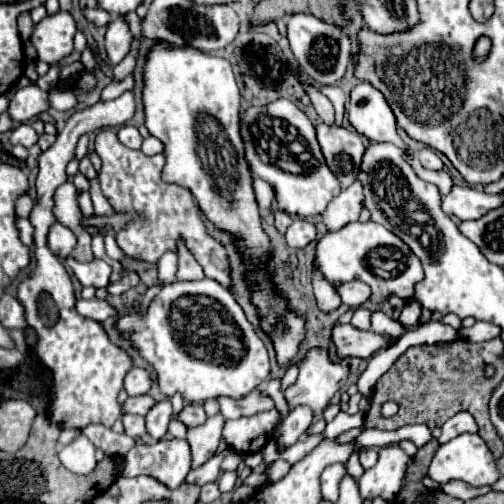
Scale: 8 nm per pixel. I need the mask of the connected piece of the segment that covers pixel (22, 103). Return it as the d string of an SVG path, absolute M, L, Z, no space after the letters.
M24 87L24 89L16 91L16 95L8 107L8 113L12 115L14 121L24 123L48 109L50 109L48 91L44 91L40 87Z

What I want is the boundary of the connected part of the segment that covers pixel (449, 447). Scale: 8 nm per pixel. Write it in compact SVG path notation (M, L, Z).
M462 433L456 439L440 445L430 463L428 475L440 485L444 485L452 479L462 479L470 485L494 485L502 477L492 451L488 451L488 445L484 443L484 439L474 433Z

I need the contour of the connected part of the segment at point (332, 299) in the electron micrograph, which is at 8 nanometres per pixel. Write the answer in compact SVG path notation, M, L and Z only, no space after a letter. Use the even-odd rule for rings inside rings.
M316 269L312 271L312 283L314 283L314 295L316 295L316 301L318 301L318 309L322 313L336 311L342 305L338 291L328 281L324 281L324 277Z

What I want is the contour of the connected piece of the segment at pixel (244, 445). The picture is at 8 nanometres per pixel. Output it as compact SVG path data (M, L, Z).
M276 409L256 413L252 417L228 419L224 423L222 437L236 453L254 453L260 451L272 437L276 423L278 423Z

